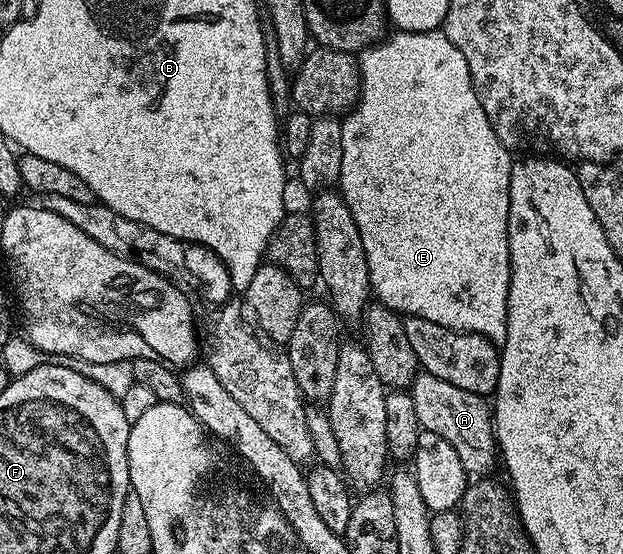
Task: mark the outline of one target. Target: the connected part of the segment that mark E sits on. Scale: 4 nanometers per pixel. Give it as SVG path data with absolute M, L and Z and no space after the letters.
M444 30L436 31L397 31L390 34L388 38L380 43L374 43L373 47L377 51L377 63L359 63L361 73L361 89L355 106L344 116L341 128L343 129L343 165L341 166L341 177L339 180L340 194L344 195L345 203L351 209L351 217L355 217L355 225L359 229L359 237L363 237L363 253L367 257L367 269L369 270L369 285L376 302L382 303L385 307L390 307L393 311L408 317L418 315L427 321L435 321L435 325L449 327L452 331L470 331L476 335L488 335L494 341L504 340L507 333L507 293L509 292L509 282L511 281L511 261L509 260L509 239L505 236L507 221L509 220L509 200L507 193L511 189L511 169L515 159L509 148L495 137L495 129L491 129L491 121L487 121L487 113L483 113L483 105L479 105L479 97L473 88L471 73L467 69L467 61L456 53L449 55L425 55L422 59L416 59L409 55L409 47L437 47L440 43L446 42Z

